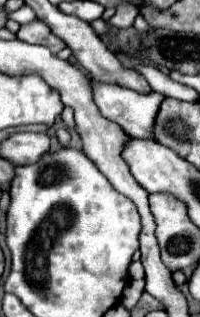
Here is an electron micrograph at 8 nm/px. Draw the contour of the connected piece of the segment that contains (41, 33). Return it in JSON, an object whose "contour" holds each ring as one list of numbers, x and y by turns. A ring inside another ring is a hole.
{"contour":[[34,20,30,24,22,24,20,30,16,32,16,36,28,44,42,44,48,46,52,54,58,54,62,48,66,48,66,44,50,32,50,28,46,24,42,24,42,20]]}

